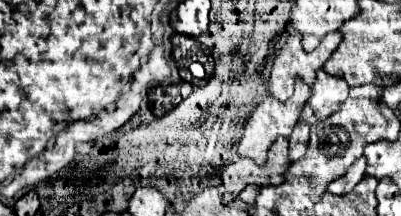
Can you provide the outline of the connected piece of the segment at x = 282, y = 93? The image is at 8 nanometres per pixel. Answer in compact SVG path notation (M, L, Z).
M296 32L288 38L286 46L274 60L272 78L270 78L270 95L285 102L294 92L296 76L302 76L306 84L314 84L316 66L310 54L302 48L302 36Z

